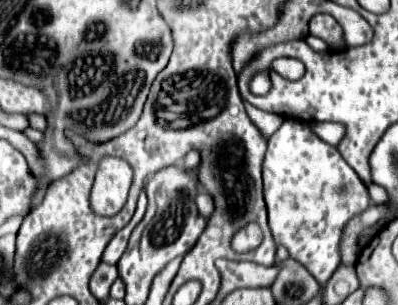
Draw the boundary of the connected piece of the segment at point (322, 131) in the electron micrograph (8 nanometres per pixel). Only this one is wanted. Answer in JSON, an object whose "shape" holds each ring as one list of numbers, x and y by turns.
{"shape":[[311,123,313,133,317,133,325,143,337,147,345,137,345,125,341,123]]}

